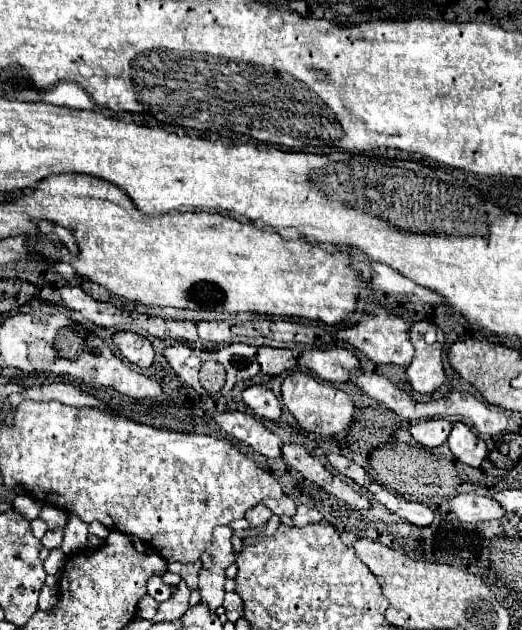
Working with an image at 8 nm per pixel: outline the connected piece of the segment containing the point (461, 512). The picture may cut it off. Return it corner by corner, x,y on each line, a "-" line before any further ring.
493,489
491,495
457,495
449,501
449,509
457,515
461,523
479,523
479,521
489,521
489,519
501,519
505,515
505,509
493,501
493,495
497,491

